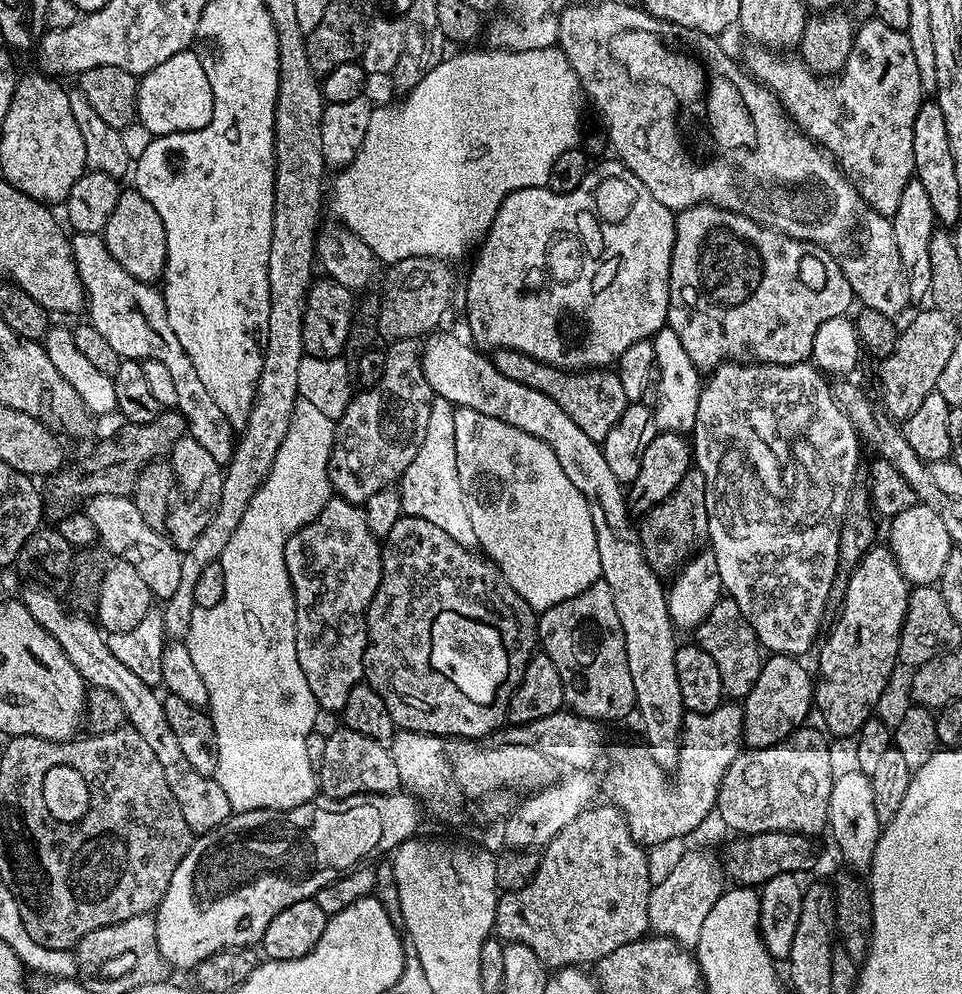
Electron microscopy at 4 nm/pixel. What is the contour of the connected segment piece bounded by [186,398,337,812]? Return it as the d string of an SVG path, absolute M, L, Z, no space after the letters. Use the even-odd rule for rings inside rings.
M297 399L292 417L290 418L290 428L286 430L286 436L282 438L282 446L278 446L278 454L274 454L274 462L262 482L262 486L250 498L250 506L246 506L246 514L242 514L242 522L238 522L238 530L230 534L230 542L226 542L226 550L222 550L218 563L222 566L222 574L226 574L226 590L222 602L218 606L209 608L196 608L190 618L190 626L186 643L190 650L190 658L194 658L194 666L198 669L198 674L202 674L202 682L206 682L206 694L208 695L207 713L212 718L214 734L218 742L218 766L216 767L215 780L218 786L226 793L226 798L230 798L230 806L233 812L245 812L246 810L290 810L294 806L302 806L307 800L314 800L318 795L318 772L310 762L306 754L306 738L317 727L316 712L318 705L311 693L306 674L302 672L298 664L298 646L296 645L296 595L292 592L290 578L286 570L286 558L284 557L284 547L289 536L305 528L311 520L315 520L326 506L328 500L333 499L334 493L328 477L328 463L330 462L331 450L336 443L337 421L303 399Z

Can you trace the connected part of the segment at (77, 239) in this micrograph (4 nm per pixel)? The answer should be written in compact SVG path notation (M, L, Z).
M78 232L71 237L71 242L72 257L76 263L78 274L82 278L86 297L87 323L92 324L94 330L98 330L98 334L102 334L102 338L106 338L106 342L110 342L110 346L123 359L141 362L157 360L166 365L166 370L170 370L170 374L174 378L174 387L178 394L175 411L184 415L187 435L192 436L194 442L198 442L198 446L203 446L214 457L214 462L218 462L221 466L227 465L228 461L232 459L234 447L232 423L228 421L226 414L222 414L222 410L218 410L218 402L214 402L214 398L210 398L210 393L206 391L206 385L202 383L202 378L198 378L198 370L194 370L194 362L190 362L186 350L182 348L182 342L178 342L178 334L174 334L174 330L166 318L166 306L161 289L153 286L149 281L135 280L114 259L110 250L106 250L103 235L95 232Z

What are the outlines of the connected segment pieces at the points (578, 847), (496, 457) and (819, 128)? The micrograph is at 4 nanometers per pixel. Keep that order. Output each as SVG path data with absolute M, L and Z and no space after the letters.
M611 802L603 803L604 804L597 803L595 806L589 806L582 814L578 814L578 818L574 818L574 822L569 822L562 830L558 830L558 834L554 834L552 841L544 845L542 849L542 855L544 855L544 857L539 857L538 863L535 865L535 872L528 884L522 886L521 889L505 891L496 902L495 931L497 933L501 932L499 935L503 937L505 941L530 946L530 948L534 950L534 954L538 954L538 958L541 962L552 970L559 970L569 966L580 966L583 965L583 960L589 960L589 962L601 960L606 954L618 950L618 946L626 946L630 942L640 939L650 928L648 923L648 903L650 902L650 894L652 893L654 875L652 876L651 870L648 869L648 856L644 853L647 852L645 845L638 843L638 841L633 838L627 818L624 816L623 812Z
M456 408L453 416L458 478L461 479L462 490L465 492L465 502L468 504L474 533L477 534L479 551L500 567L500 573L510 582L510 586L514 586L516 593L532 607L532 611L539 614L550 606L558 606L558 602L566 602L566 598L574 598L574 594L582 594L582 590L586 590L595 580L601 579L598 542L594 534L594 522L590 518L590 506L584 495L570 482L570 478L566 478L554 450L544 440L534 438L534 434L528 434L526 430L520 430L518 426L512 426L498 418L478 414L478 410Z
M868 19L855 29L850 56L835 79L813 72L799 55L784 56L788 54L763 46L749 47L742 64L778 97L784 111L811 140L839 158L848 179L860 189L860 197L875 212L891 218L902 190L914 179L914 118L926 93L907 31Z

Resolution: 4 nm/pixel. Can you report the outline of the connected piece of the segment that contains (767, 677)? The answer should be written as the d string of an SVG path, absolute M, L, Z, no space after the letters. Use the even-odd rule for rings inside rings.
M772 654L760 665L754 690L743 697L744 738L748 748L769 748L784 741L791 732L805 723L814 708L814 676L800 665L795 656Z

